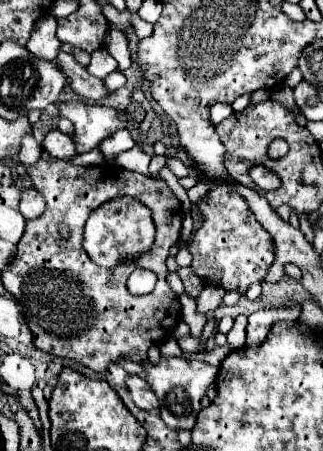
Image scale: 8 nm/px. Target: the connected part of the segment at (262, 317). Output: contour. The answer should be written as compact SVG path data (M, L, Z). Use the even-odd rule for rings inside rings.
M290 306L290 308L272 308L272 310L256 310L254 314L248 316L248 340L246 346L260 346L270 328L278 322L296 322L300 316L300 308L298 306Z

